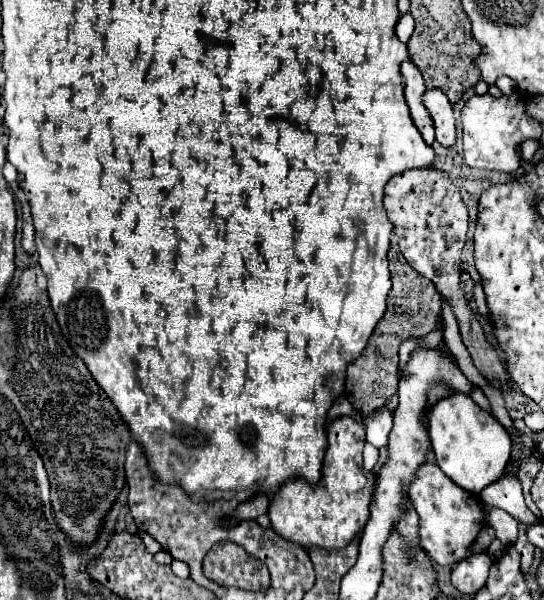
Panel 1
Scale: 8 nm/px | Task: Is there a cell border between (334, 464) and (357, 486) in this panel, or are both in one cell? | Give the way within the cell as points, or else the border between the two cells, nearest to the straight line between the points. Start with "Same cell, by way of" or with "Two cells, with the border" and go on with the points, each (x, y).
Same cell, by way of (349, 476)

